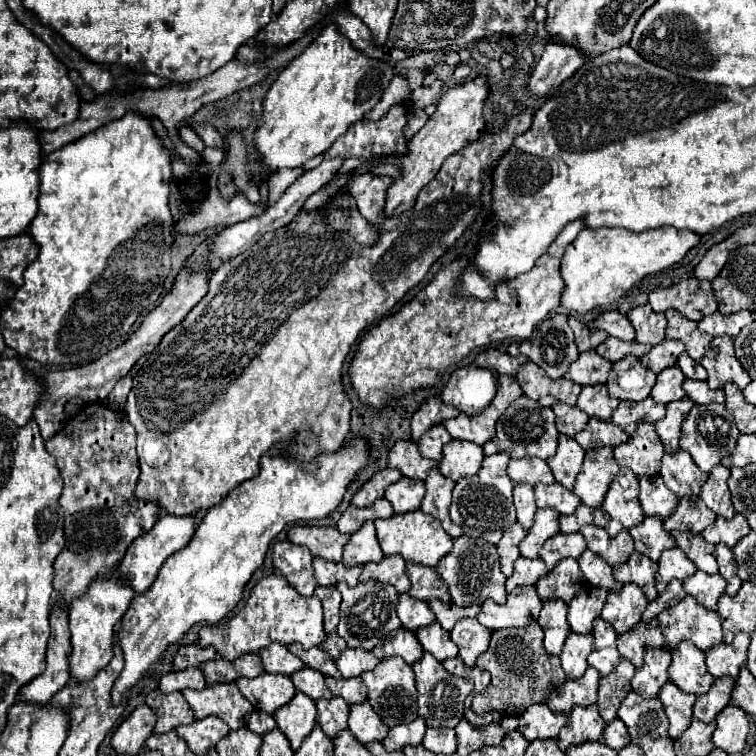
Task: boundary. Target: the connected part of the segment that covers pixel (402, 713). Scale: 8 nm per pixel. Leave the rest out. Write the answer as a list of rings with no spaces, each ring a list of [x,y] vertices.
[[[386,657],[378,663],[376,669],[366,671],[360,677],[362,677],[364,685],[368,687],[368,701],[374,705],[374,711],[382,717],[382,721],[388,727],[394,727],[400,723],[410,723],[418,717],[416,715],[416,685],[414,685],[412,669],[402,657]]]

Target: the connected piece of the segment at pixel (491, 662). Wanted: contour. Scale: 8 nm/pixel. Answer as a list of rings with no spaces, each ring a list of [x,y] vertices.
[[[536,621],[520,629],[498,629],[492,633],[488,649],[476,661],[480,669],[486,669],[492,675],[490,685],[472,701],[472,709],[476,713],[500,711],[504,715],[520,715],[526,705],[544,703],[546,693],[550,693],[554,683],[566,679],[560,667],[560,657],[546,653],[542,637],[542,627]]]

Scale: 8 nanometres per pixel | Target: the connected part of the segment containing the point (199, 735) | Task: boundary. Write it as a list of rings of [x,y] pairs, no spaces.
[[[206,717],[196,719],[188,725],[180,725],[176,731],[188,743],[192,753],[206,755],[210,747],[214,747],[222,737],[226,737],[230,727],[218,717]]]

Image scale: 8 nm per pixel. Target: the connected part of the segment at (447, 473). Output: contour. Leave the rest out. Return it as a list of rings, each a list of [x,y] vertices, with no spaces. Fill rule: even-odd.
[[[452,439],[442,449],[442,461],[440,461],[438,469],[442,471],[444,477],[458,481],[460,477],[466,477],[466,475],[472,477],[474,473],[478,473],[482,459],[484,459],[482,447],[478,447],[470,441],[466,443],[460,439]]]

